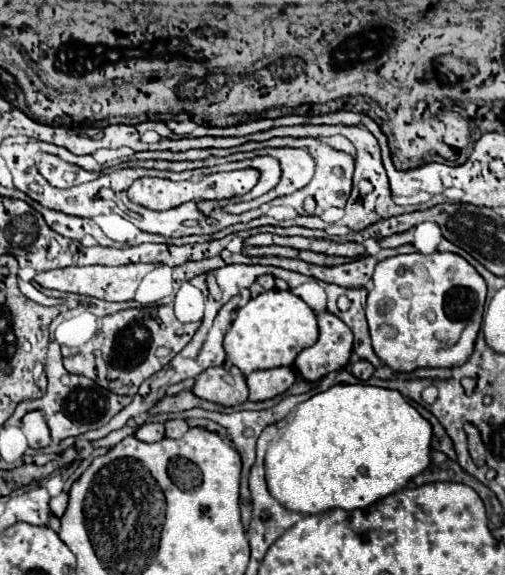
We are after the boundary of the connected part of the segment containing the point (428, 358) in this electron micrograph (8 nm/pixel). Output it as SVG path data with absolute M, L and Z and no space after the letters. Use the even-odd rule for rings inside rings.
M454 252L432 254L398 254L376 264L372 288L368 292L366 320L370 324L372 348L376 356L396 372L412 372L416 368L454 368L462 366L472 350L482 324L482 310L486 300L486 282L476 268Z

